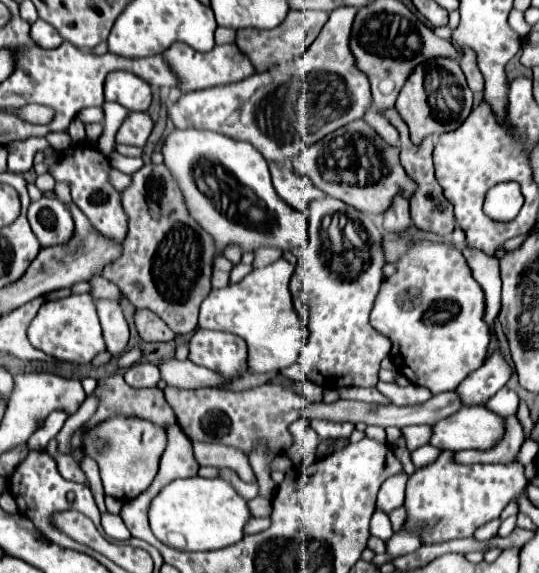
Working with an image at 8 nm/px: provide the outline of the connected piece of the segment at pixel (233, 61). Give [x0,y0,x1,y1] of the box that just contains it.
[164,44,256,92]

